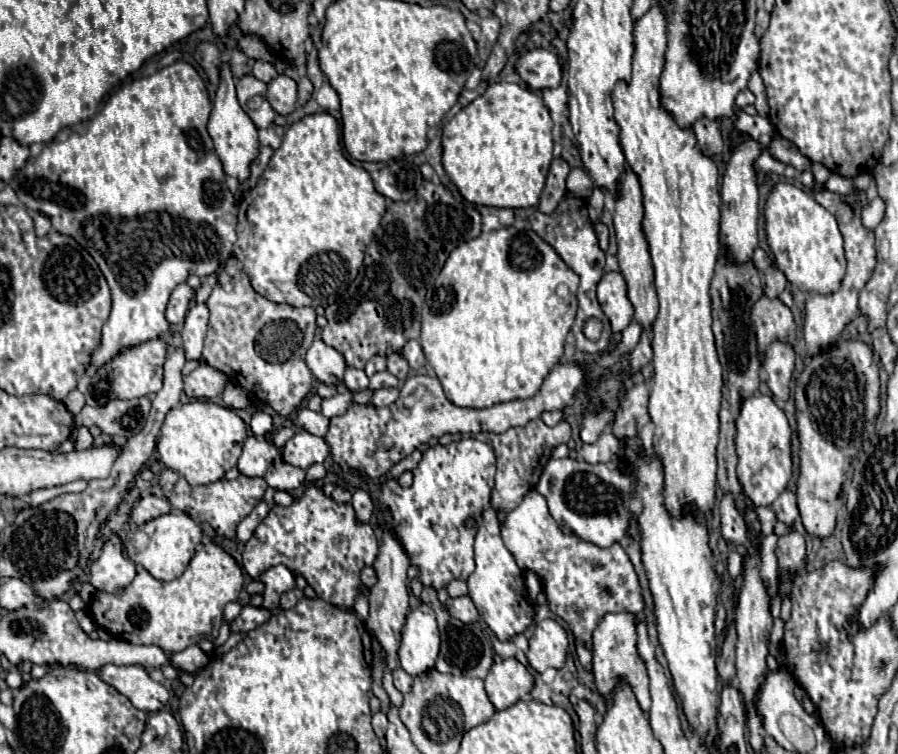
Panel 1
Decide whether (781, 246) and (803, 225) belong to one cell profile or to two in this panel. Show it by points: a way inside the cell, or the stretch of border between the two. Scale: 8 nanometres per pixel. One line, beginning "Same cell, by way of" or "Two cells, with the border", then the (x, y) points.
Same cell, by way of (783, 242), (798, 234)

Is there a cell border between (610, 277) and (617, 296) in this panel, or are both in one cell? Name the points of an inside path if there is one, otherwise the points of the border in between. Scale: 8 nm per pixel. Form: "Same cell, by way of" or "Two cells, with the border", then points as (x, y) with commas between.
Same cell, by way of (619, 295)

